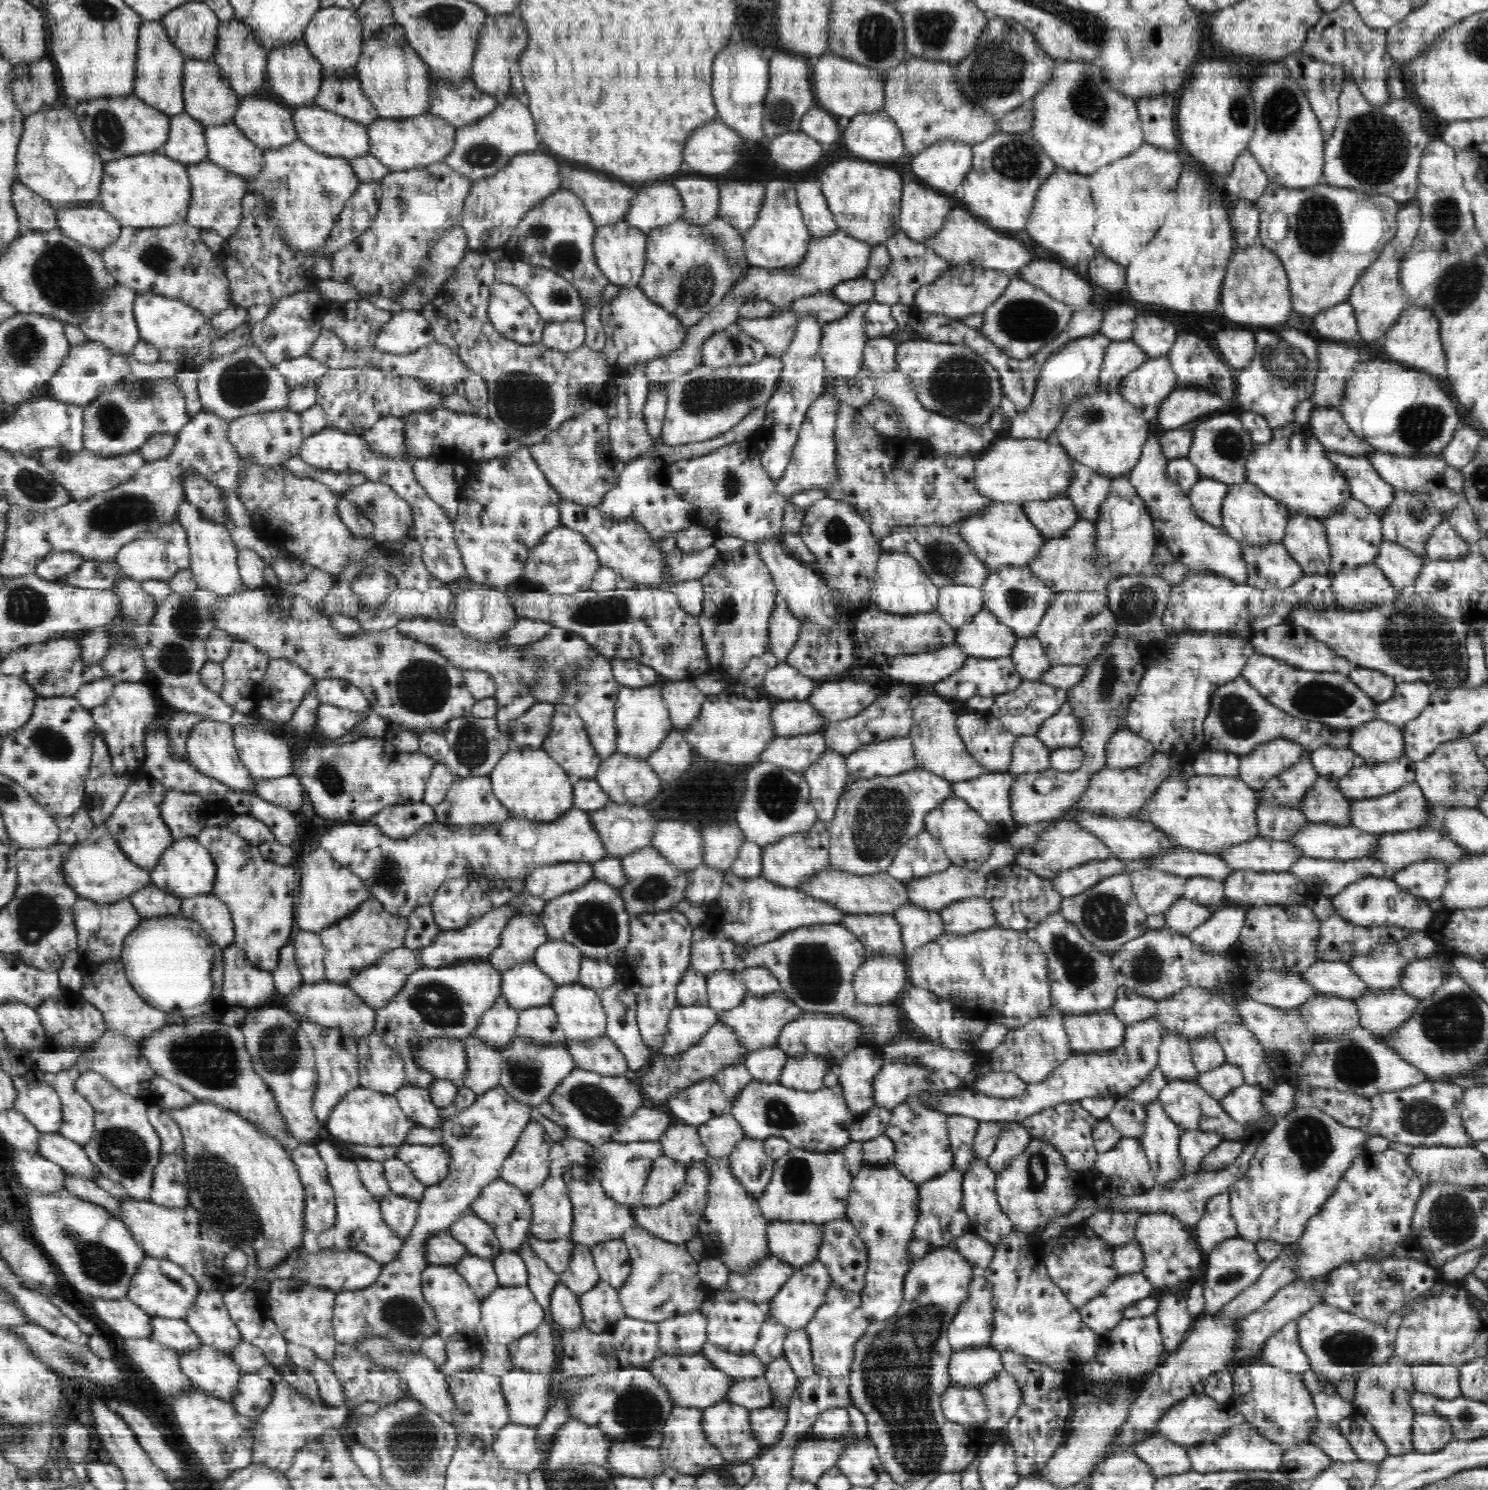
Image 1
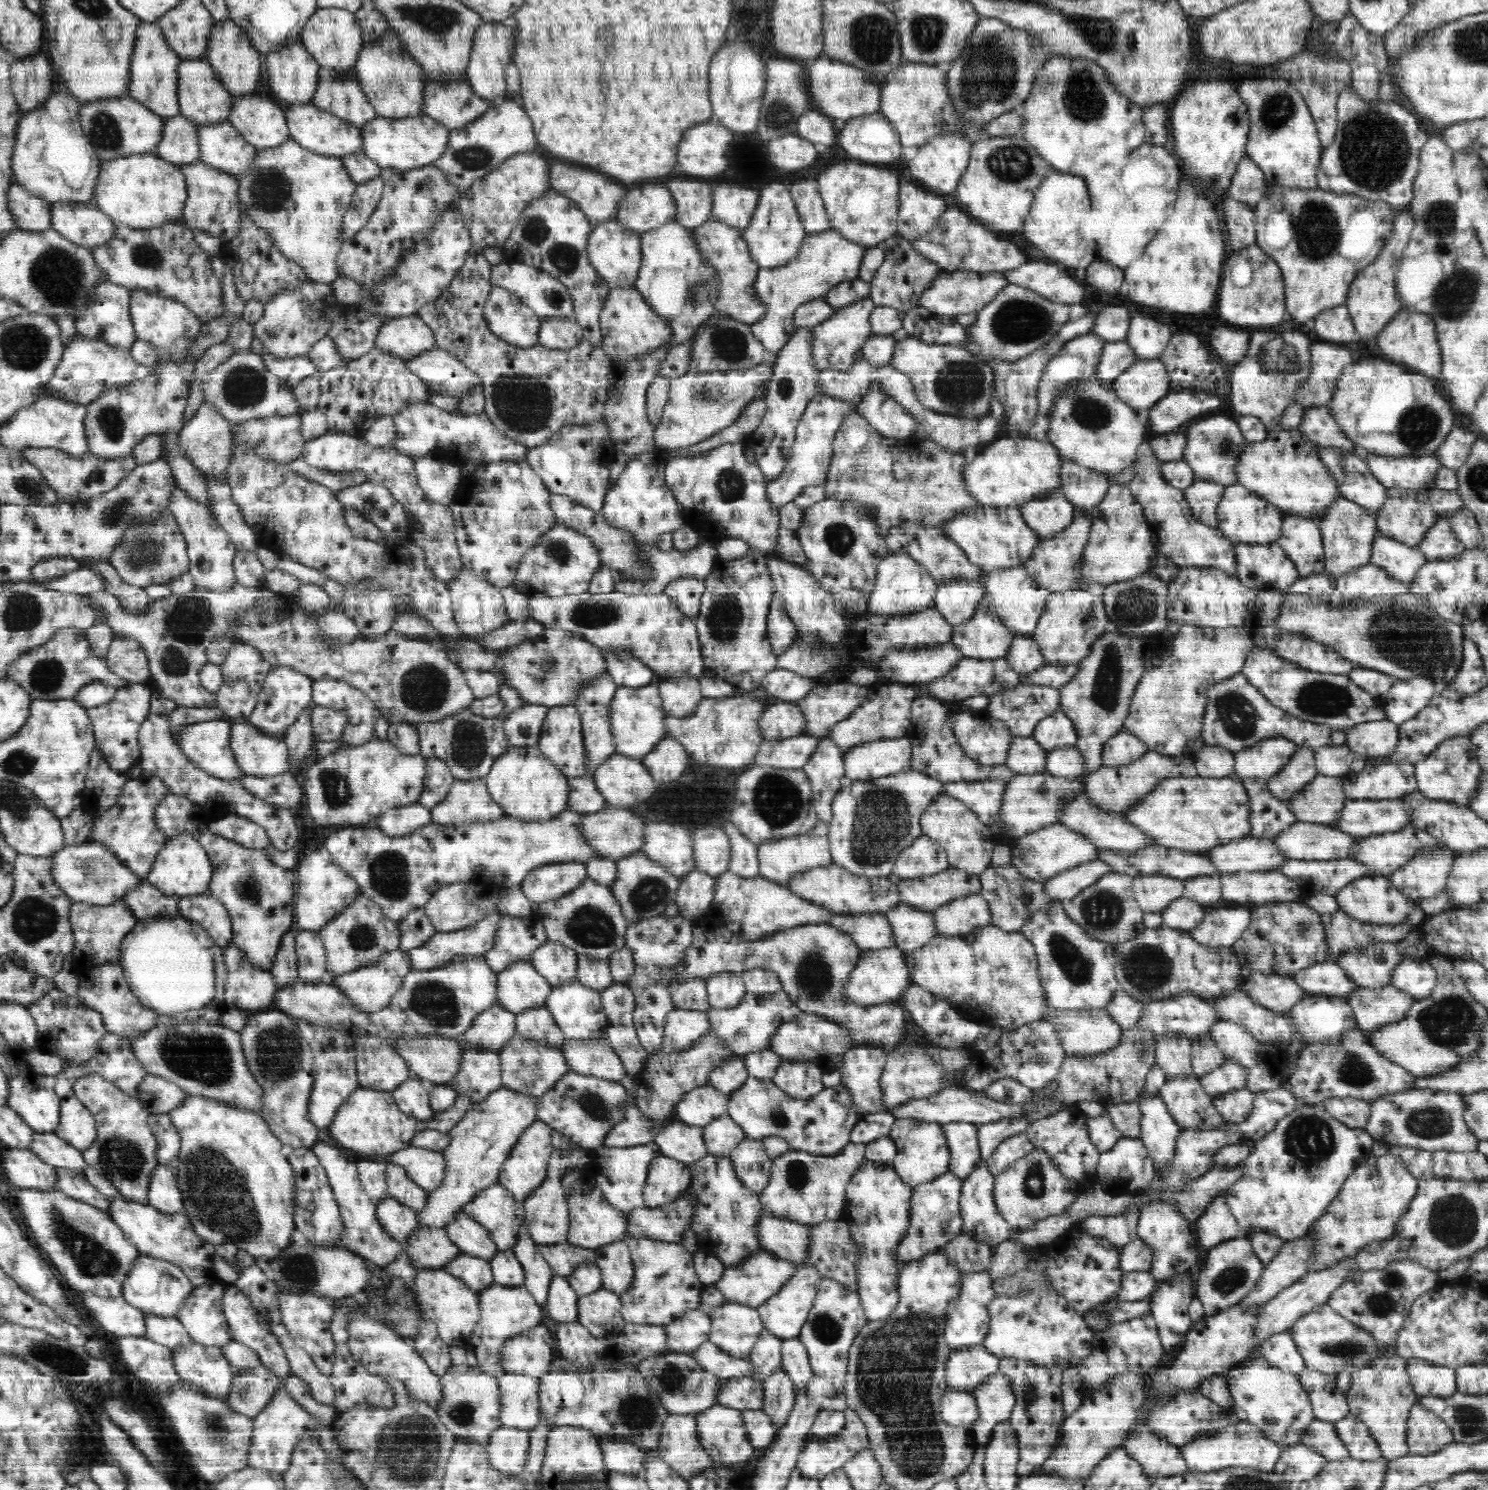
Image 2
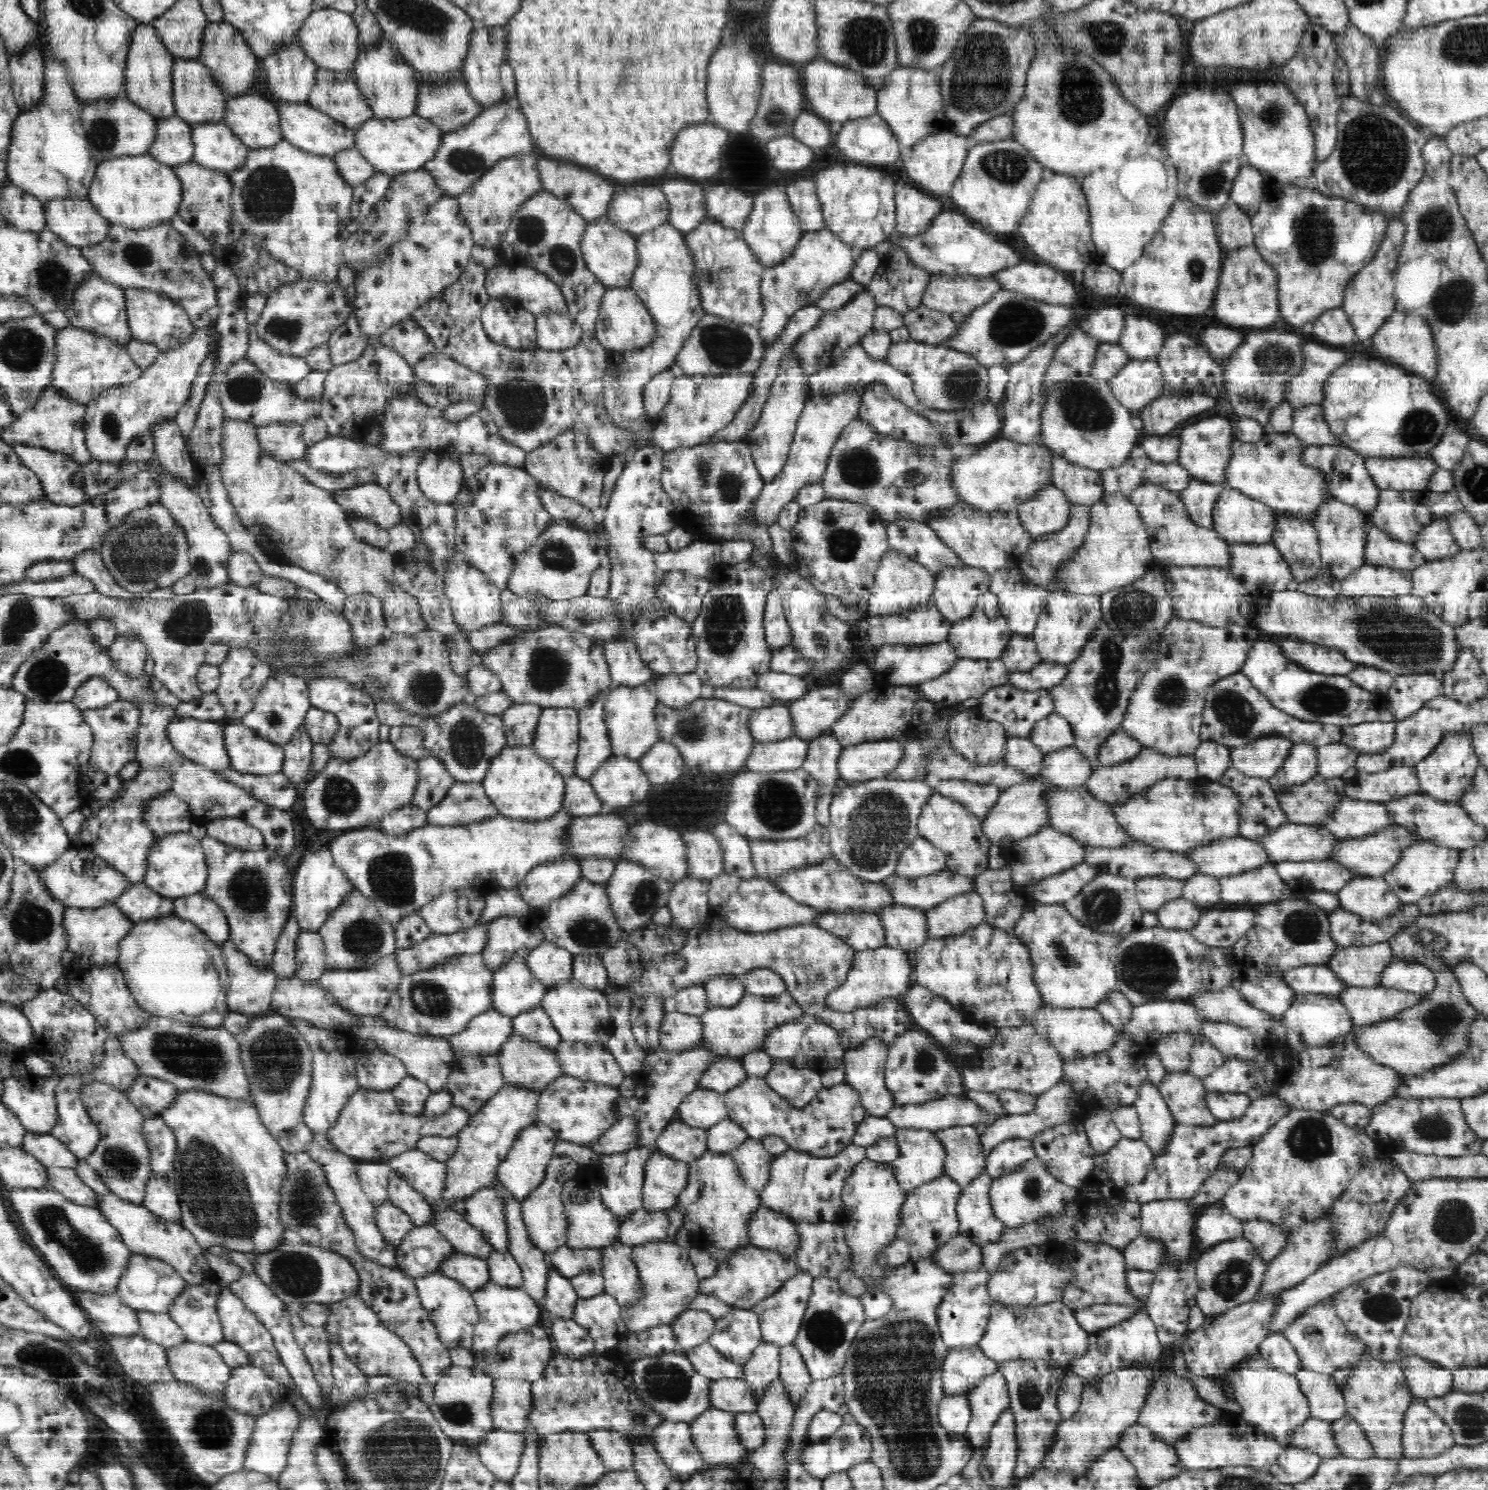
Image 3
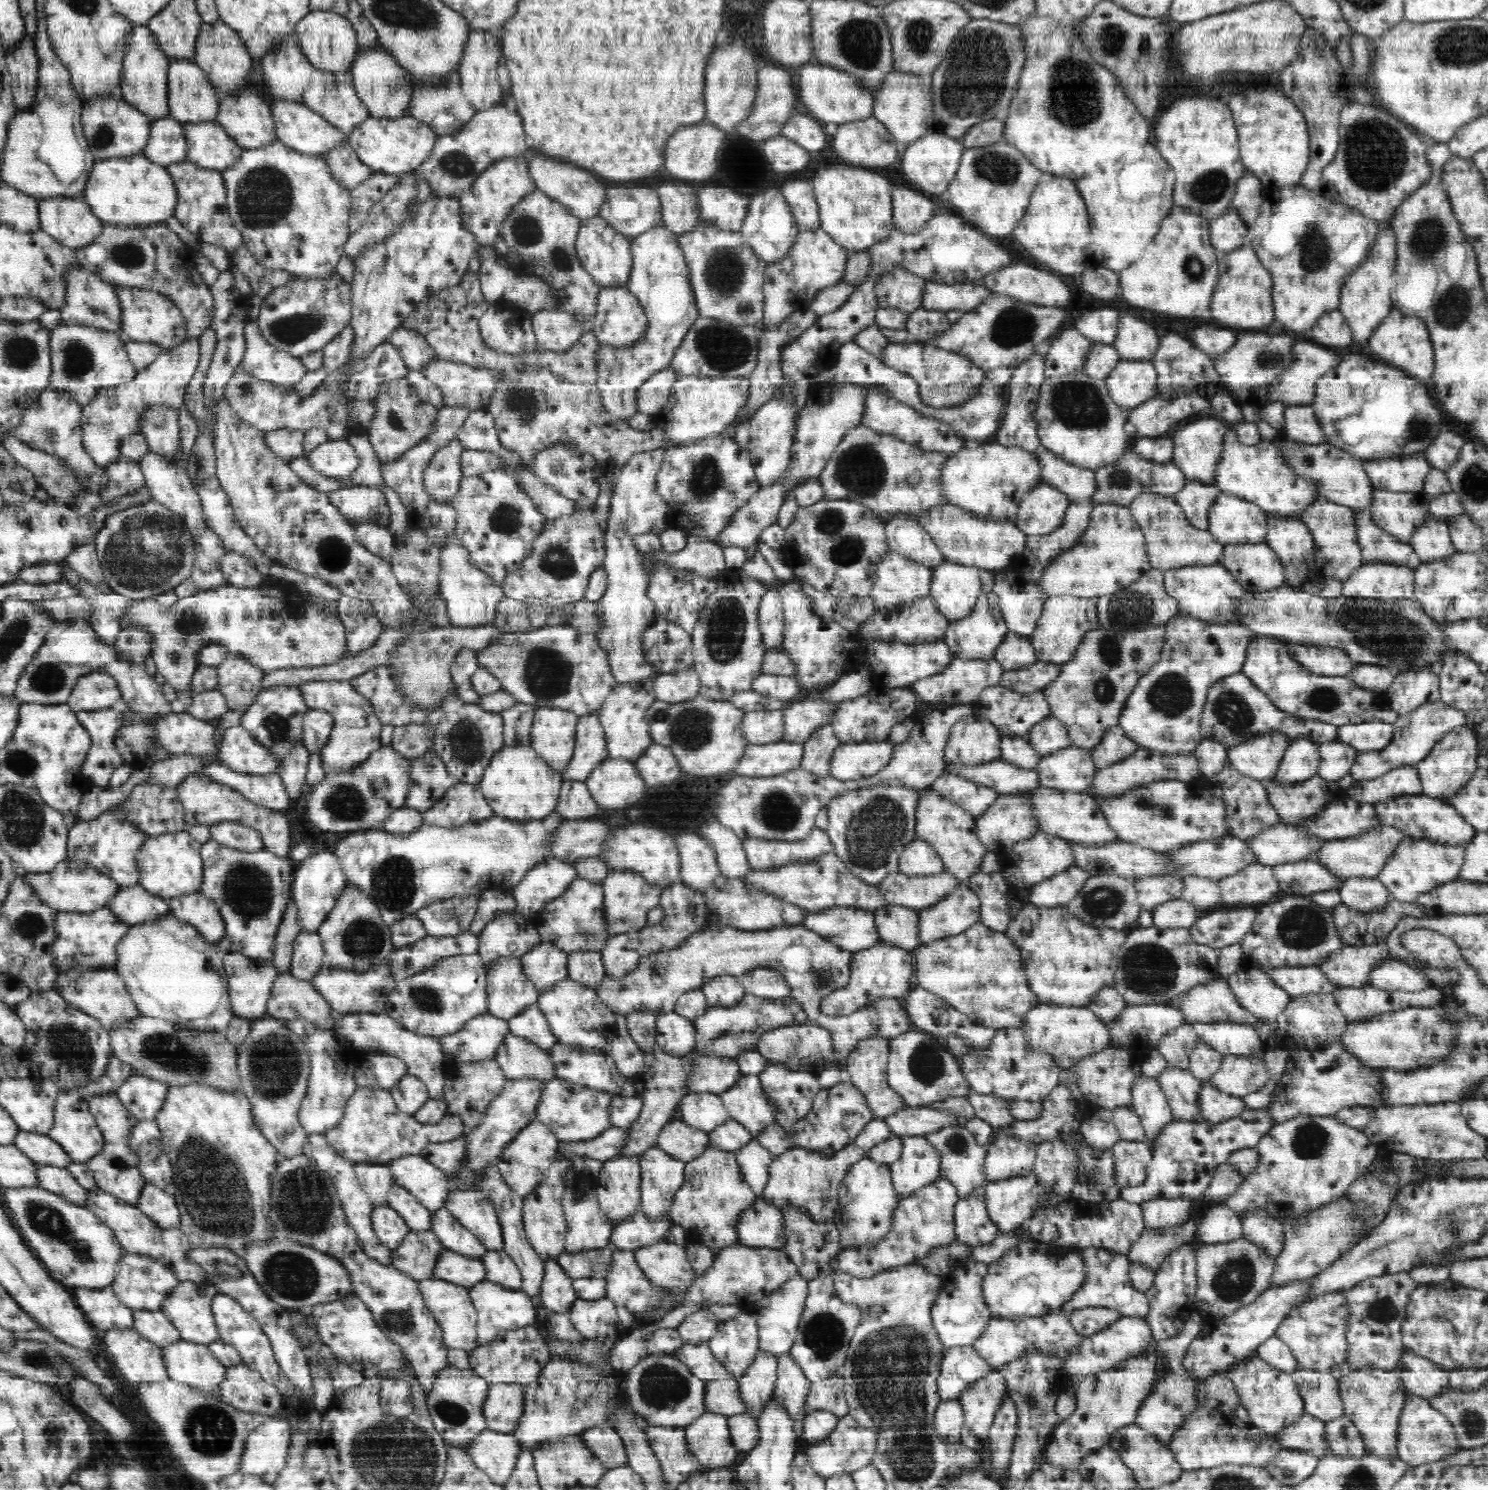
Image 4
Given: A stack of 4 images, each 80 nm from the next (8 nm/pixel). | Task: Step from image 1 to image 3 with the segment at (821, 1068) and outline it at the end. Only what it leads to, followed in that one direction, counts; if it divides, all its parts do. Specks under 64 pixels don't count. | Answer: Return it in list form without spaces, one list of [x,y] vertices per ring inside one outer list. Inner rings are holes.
[[[775,1060],[763,1079],[774,1092],[795,1108],[804,1108],[810,1104],[824,1087],[821,1073],[808,1067],[796,1068],[782,1060]]]

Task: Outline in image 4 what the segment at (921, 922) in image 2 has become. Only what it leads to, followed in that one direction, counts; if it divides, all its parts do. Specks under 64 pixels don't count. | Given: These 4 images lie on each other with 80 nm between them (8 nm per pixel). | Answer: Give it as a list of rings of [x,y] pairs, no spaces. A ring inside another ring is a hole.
[[[885,905],[872,914],[874,914],[877,933],[882,942],[909,951],[920,946],[919,917],[916,909]]]

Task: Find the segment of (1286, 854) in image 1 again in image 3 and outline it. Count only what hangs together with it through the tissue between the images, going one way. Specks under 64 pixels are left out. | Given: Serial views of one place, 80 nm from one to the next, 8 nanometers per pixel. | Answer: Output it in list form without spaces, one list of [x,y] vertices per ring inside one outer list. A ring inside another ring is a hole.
[[[1241,837],[1218,840],[1212,844],[1206,844],[1206,846],[1193,848],[1186,853],[1188,853],[1189,859],[1198,865],[1200,874],[1219,879],[1272,863],[1269,862],[1269,856],[1266,854],[1265,848],[1262,848],[1257,840]]]

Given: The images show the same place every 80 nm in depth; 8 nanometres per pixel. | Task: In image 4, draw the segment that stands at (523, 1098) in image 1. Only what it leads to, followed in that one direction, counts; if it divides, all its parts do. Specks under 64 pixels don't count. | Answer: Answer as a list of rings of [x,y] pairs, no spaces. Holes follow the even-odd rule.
[[[512,1033],[506,1035],[494,1059],[510,1080],[536,1079],[546,1082],[555,1076],[548,1050],[540,1049]]]

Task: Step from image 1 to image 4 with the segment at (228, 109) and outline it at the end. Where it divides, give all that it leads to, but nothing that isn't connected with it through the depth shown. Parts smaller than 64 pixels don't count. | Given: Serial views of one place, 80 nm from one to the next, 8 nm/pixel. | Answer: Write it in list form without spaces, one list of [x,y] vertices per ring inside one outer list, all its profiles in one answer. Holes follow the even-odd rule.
[[[172,59],[167,74],[170,117],[183,124],[215,120],[220,100],[214,87],[209,83],[208,72],[204,72],[193,60]]]

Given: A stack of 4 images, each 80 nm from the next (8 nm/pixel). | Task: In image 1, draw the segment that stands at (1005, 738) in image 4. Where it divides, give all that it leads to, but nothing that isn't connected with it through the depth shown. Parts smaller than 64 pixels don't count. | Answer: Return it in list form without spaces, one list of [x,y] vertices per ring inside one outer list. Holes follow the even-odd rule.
[[[1035,734],[1020,735],[1014,743],[1012,761],[1008,773],[1012,776],[1030,775],[1049,770],[1051,748],[1048,748]]]

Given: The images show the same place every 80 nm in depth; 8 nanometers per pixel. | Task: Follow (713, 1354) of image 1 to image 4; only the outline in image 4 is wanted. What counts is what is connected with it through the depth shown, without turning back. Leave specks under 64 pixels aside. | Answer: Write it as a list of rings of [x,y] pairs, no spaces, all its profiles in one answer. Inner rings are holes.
[[[707,1343],[682,1345],[672,1355],[682,1364],[685,1364],[687,1370],[702,1381],[732,1378],[732,1374],[728,1372],[728,1369],[714,1358],[713,1352]]]

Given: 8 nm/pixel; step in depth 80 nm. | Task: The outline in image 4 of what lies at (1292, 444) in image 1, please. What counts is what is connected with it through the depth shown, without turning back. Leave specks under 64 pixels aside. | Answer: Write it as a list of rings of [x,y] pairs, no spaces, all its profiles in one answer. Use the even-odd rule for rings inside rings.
[[[1232,427],[1226,429],[1228,431],[1224,435],[1224,446],[1212,482],[1221,492],[1243,498],[1269,514],[1282,512],[1297,516],[1319,498],[1315,484],[1297,476],[1284,462],[1282,449],[1276,443],[1261,441],[1255,446],[1246,446],[1236,439]]]

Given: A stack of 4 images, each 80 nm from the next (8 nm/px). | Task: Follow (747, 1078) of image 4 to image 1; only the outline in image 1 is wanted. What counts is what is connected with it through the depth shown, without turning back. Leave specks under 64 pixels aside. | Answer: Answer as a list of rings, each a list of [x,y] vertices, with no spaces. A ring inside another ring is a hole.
[[[754,1078],[735,1096],[729,1113],[739,1122],[748,1138],[765,1143],[779,1142],[812,1152],[834,1152],[845,1147],[850,1141],[850,1125],[854,1124],[856,1116],[848,1109],[839,1084],[806,1092]]]

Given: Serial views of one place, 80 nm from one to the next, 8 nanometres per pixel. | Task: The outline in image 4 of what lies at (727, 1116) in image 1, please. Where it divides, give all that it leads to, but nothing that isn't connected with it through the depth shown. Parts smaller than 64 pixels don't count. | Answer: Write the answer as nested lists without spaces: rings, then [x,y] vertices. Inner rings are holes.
[[[732,1118],[715,1127],[708,1135],[710,1145],[733,1153],[755,1138],[744,1125]]]

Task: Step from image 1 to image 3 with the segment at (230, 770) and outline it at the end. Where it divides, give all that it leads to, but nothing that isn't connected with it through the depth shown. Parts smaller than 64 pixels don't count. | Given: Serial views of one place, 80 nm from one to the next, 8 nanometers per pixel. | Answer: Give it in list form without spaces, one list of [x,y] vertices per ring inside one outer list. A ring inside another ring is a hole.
[[[174,717],[167,726],[167,739],[186,759],[214,773],[230,770],[230,758],[224,744],[226,721],[201,721]]]

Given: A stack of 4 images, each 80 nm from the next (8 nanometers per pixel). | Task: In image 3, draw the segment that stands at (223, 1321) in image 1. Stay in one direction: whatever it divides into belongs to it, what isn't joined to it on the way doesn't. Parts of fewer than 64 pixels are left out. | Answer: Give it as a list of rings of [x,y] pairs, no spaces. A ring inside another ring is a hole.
[[[213,1279],[202,1285],[188,1285],[186,1290],[174,1299],[174,1304],[170,1306],[169,1315],[172,1321],[176,1322],[182,1329],[185,1337],[190,1342],[204,1343],[207,1345],[218,1344],[224,1341],[224,1333],[220,1317],[218,1317],[218,1297],[224,1288]]]

